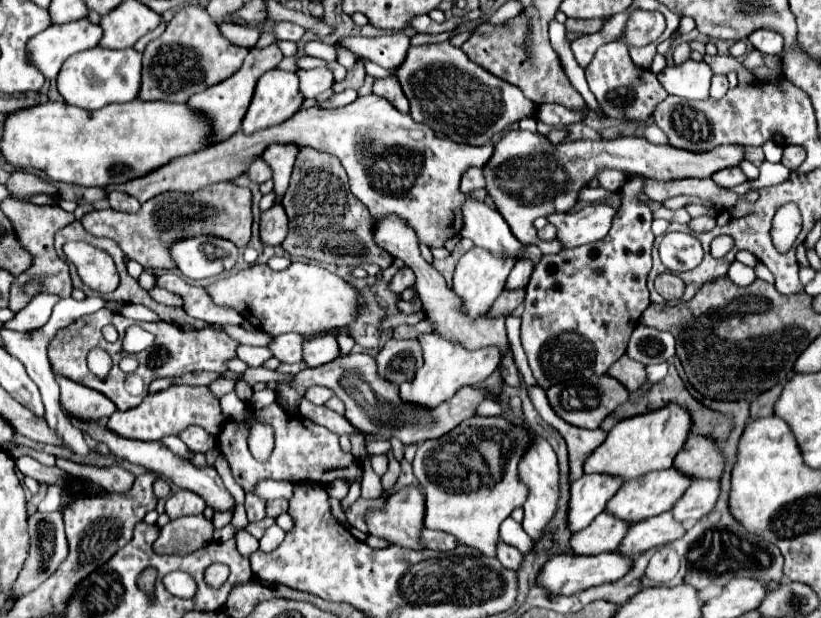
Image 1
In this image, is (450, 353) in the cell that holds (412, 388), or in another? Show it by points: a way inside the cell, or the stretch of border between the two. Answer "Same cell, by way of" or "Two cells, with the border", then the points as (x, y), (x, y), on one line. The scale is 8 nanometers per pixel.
Same cell, by way of (434, 372)

